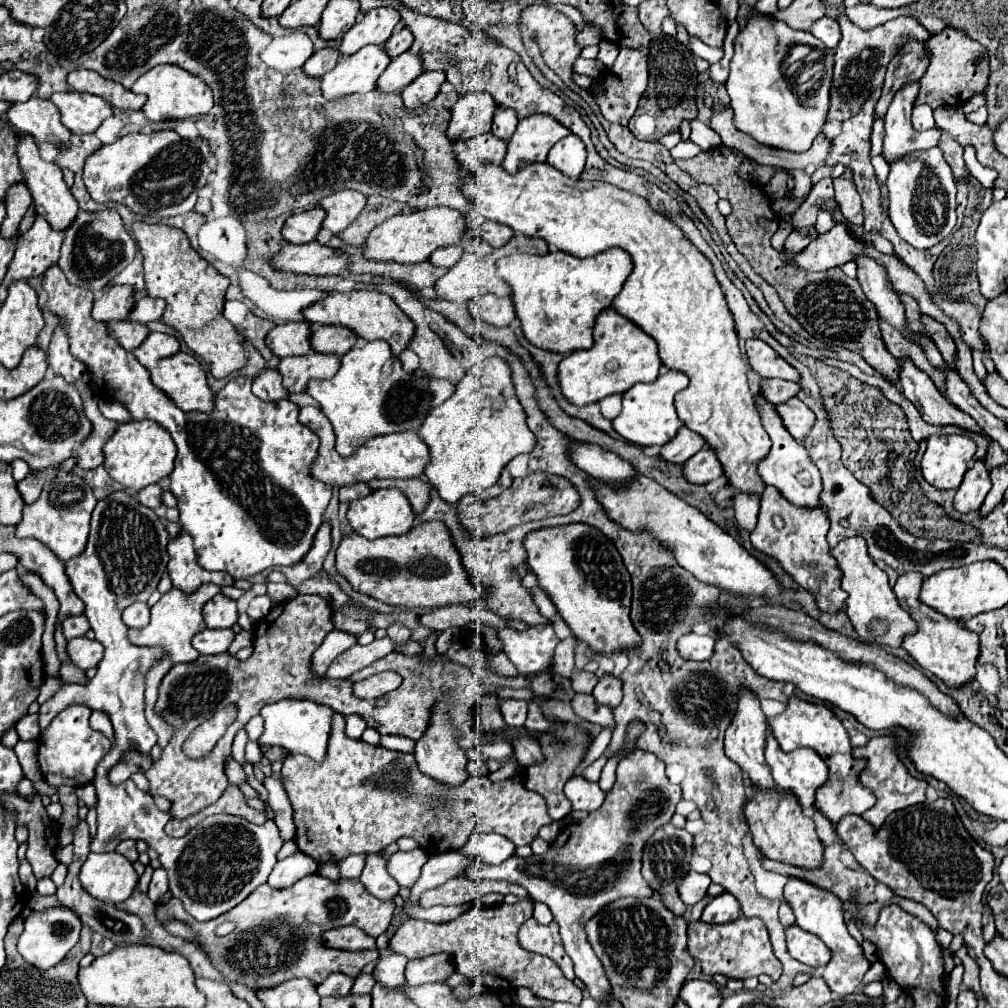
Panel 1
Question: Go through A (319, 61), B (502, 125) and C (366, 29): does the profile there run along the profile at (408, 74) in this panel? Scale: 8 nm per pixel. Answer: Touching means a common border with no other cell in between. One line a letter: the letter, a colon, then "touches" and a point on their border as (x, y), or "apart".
A: apart
B: apart
C: apart

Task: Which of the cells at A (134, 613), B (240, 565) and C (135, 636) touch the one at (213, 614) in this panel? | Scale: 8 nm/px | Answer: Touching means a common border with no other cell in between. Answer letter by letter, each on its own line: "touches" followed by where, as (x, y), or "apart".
A: apart
B: apart
C: touches (202, 609)

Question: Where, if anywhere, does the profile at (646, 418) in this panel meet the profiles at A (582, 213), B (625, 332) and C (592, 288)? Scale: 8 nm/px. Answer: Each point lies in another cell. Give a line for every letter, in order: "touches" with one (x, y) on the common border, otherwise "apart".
A: touches (680, 391)
B: touches (641, 381)
C: apart

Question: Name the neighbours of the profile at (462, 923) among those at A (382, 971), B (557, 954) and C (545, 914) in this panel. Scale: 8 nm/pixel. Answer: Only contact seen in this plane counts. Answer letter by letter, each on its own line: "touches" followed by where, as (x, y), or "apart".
A: touches (398, 953)
B: touches (540, 953)
C: touches (533, 909)

